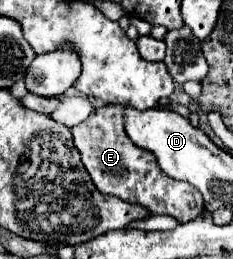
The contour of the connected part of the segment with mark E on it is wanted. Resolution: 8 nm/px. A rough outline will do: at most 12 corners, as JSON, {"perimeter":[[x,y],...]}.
{"perimeter":[[105,104],[71,128],[101,194],[179,224],[203,212],[189,182],[161,172]]}

